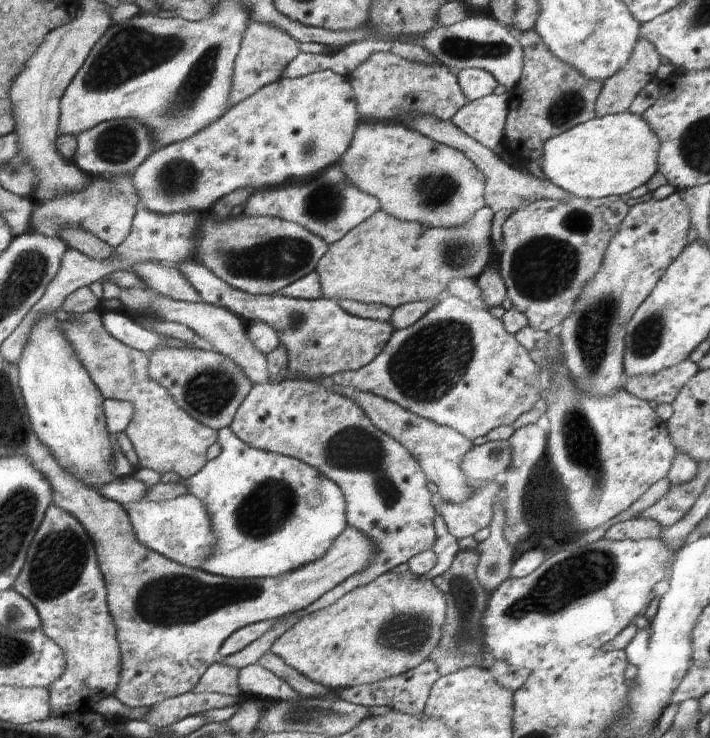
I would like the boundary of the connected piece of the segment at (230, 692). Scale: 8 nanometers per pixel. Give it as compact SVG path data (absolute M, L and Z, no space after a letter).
M220 661L212 663L193 688L197 693L218 693L233 697L242 695L238 684L239 670Z

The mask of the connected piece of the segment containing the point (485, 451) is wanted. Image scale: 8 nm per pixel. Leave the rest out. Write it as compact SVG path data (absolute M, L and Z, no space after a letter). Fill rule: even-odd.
M504 439L472 447L463 456L463 462L459 467L467 478L491 481L496 476L504 474L510 461L511 444Z

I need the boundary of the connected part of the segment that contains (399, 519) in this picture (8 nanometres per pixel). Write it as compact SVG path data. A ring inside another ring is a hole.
M286 378L279 383L254 384L238 407L230 426L242 442L257 448L301 460L313 466L320 474L333 480L342 490L347 524L366 535L376 546L375 557L363 571L352 574L328 592L320 595L304 610L311 613L330 606L342 595L371 583L378 576L391 571L394 566L408 562L413 556L432 549L436 540L433 520L436 509L432 505L432 493L426 487L428 480L418 461L397 440L384 434L360 405L349 396L321 385L312 379Z

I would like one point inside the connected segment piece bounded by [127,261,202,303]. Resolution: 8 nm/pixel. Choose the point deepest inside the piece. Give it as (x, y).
(166, 280)

